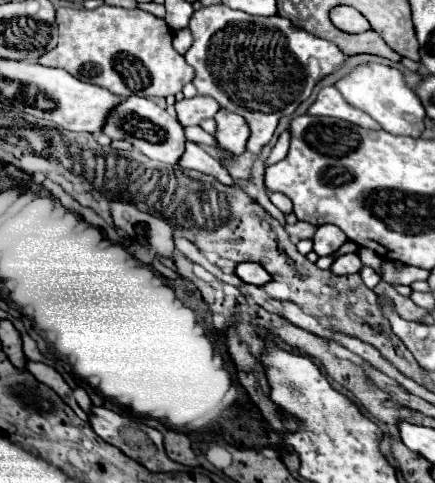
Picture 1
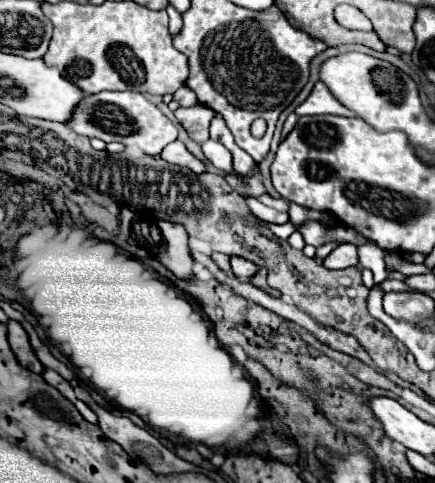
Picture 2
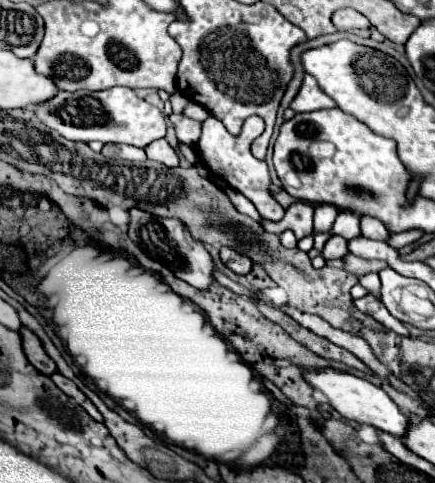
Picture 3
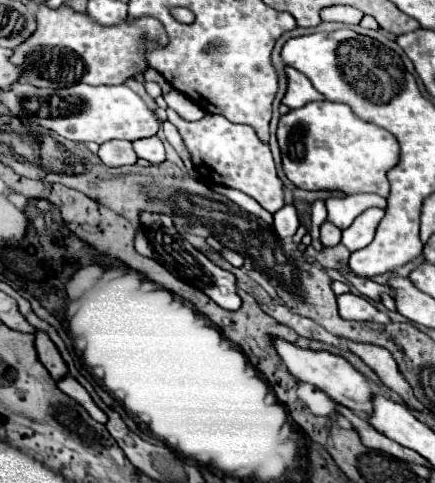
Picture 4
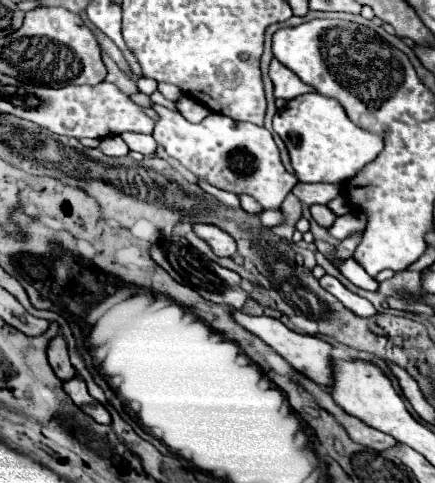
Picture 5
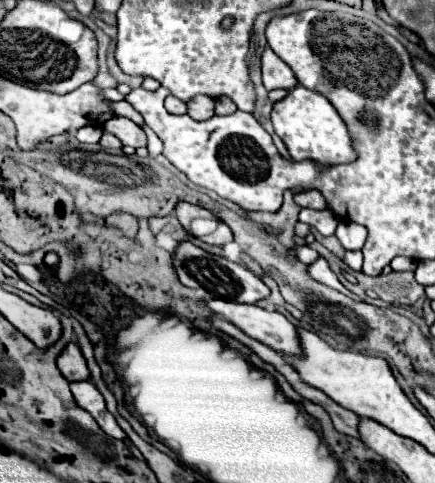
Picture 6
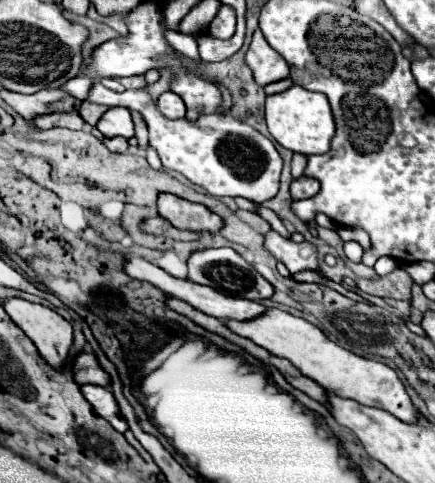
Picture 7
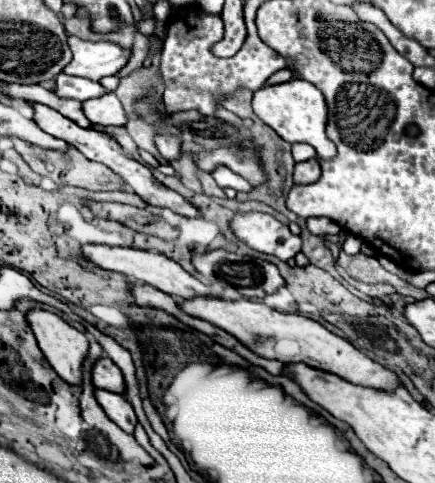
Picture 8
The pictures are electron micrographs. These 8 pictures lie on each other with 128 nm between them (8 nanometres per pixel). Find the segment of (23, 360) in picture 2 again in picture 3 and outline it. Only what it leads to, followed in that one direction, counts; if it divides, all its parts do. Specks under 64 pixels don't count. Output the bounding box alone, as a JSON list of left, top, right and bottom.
[20,328,58,376]

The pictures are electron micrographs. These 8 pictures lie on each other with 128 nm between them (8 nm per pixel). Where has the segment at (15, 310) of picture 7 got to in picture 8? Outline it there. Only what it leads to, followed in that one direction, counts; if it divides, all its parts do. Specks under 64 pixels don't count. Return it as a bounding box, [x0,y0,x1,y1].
[26,310,90,386]

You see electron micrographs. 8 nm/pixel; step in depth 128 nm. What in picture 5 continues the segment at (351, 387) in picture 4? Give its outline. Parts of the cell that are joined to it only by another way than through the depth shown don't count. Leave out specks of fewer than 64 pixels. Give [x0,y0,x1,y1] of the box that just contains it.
[230,308,332,386]

